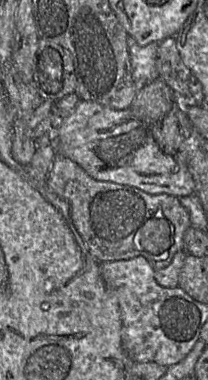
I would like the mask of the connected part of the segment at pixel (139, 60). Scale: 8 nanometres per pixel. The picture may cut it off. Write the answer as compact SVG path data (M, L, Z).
M128 35L127 45L132 67L132 77L137 89L159 77L156 66L158 43L139 45Z

